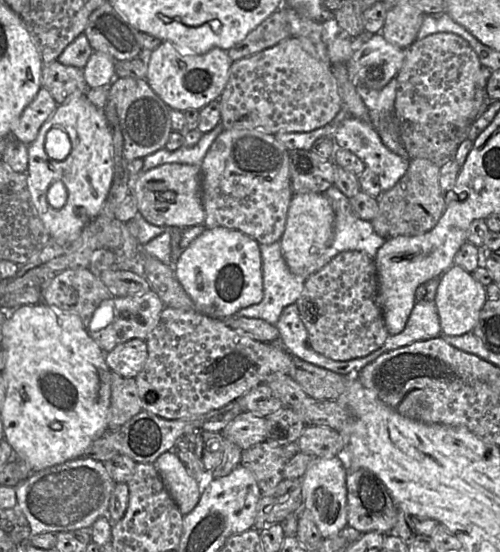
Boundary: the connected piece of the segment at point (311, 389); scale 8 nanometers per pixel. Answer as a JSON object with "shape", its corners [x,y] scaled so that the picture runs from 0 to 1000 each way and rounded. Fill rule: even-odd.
{"shape":[[[586,649],[580,679],[610,712],[632,725],[674,725],[692,707],[692,683]]]}

